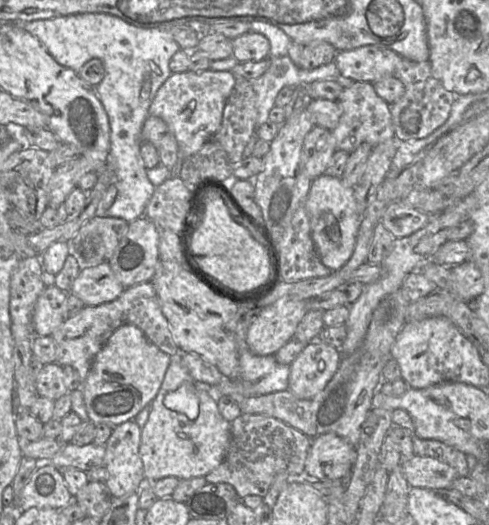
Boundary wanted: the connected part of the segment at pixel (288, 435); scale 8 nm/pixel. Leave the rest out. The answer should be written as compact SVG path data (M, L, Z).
M241 414L230 423L230 445L224 461L205 476L208 483L228 483L241 500L249 495L265 497L278 473L300 477L311 438L288 424L264 415Z

